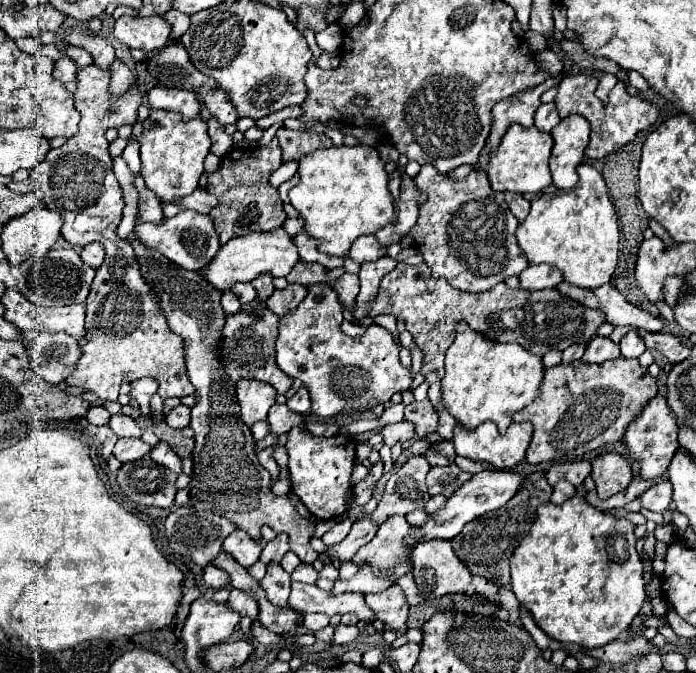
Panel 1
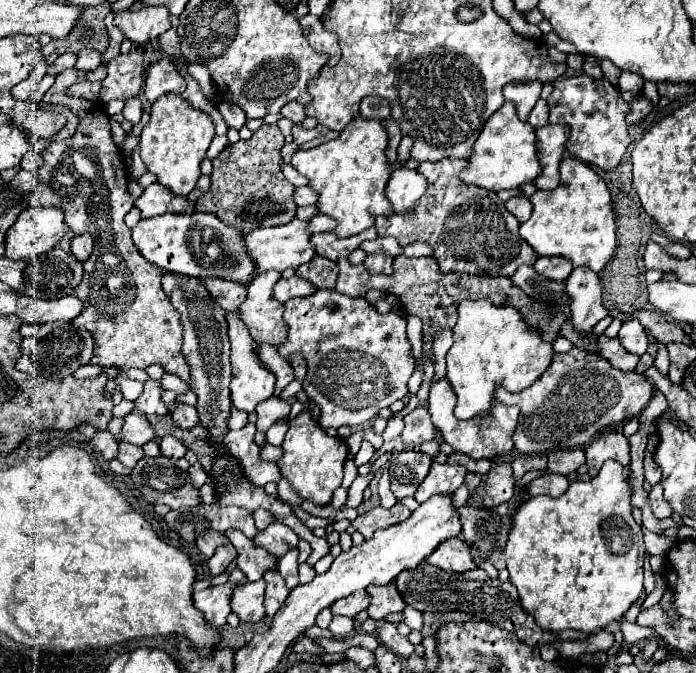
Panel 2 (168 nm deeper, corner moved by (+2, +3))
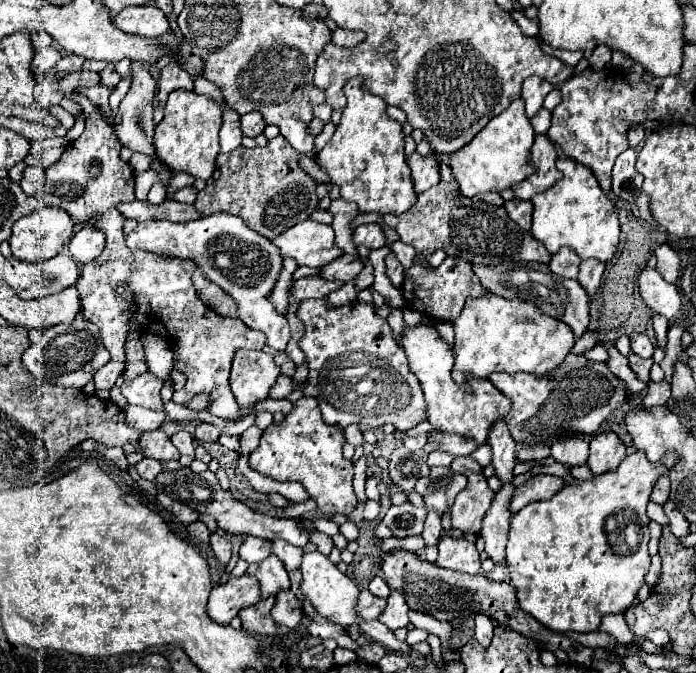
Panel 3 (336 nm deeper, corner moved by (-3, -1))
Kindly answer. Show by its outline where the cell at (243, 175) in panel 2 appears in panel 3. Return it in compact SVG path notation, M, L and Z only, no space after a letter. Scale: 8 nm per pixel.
M282 135L272 139L266 147L246 149L240 145L234 151L220 153L218 171L220 179L206 185L198 193L194 207L202 211L202 215L212 215L218 211L240 215L250 229L266 235L268 239L274 239L282 231L308 219L318 207L316 183L300 167L298 151L294 151Z

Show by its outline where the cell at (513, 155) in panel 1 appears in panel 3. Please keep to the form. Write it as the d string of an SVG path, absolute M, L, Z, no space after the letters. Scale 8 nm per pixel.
M516 99L498 119L492 119L472 143L448 155L448 165L460 185L460 193L464 197L474 197L486 191L502 191L534 173L530 167L528 153L534 143L534 129L524 113L524 101Z

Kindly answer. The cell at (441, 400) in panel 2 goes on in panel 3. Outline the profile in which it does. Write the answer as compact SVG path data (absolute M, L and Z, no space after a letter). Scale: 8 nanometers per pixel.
M418 323L414 327L404 327L402 339L398 345L404 349L408 357L408 367L410 371L418 377L426 403L428 403L428 421L446 431L446 433L456 433L464 435L470 439L478 439L478 445L484 445L488 439L488 431L492 423L500 417L506 417L510 411L510 399L502 395L488 379L478 379L472 375L466 375L470 391L466 391L462 385L458 385L452 379L452 349L448 349L448 343L440 337L436 327Z

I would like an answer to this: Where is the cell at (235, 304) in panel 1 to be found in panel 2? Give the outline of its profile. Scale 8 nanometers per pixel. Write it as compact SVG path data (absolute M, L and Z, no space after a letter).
M237 311L227 313L227 323L229 323L229 339L231 339L231 367L233 367L233 379L231 379L231 395L233 395L233 405L245 413L253 413L255 407L269 399L273 395L275 387L275 375L269 373L261 361L255 355L255 341L251 339L247 327L239 319Z

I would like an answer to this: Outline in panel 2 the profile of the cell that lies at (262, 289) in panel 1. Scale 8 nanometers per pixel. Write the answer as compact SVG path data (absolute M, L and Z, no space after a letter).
M267 271L257 275L249 283L249 295L241 303L241 321L251 331L255 341L281 343L281 335L285 335L285 323L281 323L283 305L273 301L273 285L279 281L277 271Z

